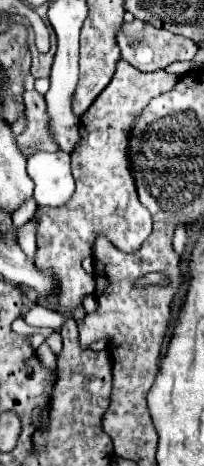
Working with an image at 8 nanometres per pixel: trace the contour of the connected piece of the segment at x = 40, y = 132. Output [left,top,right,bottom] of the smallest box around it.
[20,89,58,151]

